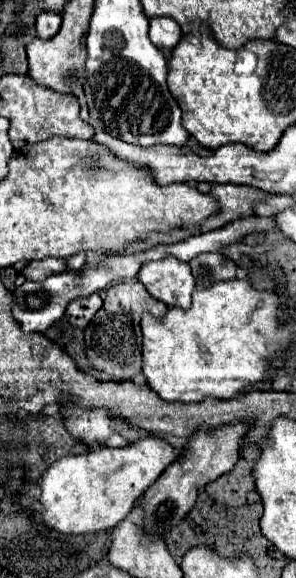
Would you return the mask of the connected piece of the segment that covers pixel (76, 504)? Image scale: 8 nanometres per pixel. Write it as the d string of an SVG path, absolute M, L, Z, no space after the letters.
M147 436L123 448L95 448L87 454L59 458L43 474L39 484L43 504L43 522L61 534L89 534L117 526L135 506L139 496L175 462L183 450L173 448L167 440Z

